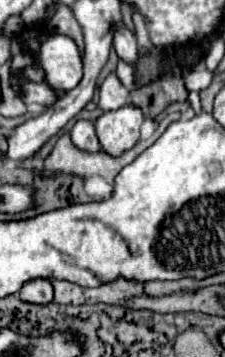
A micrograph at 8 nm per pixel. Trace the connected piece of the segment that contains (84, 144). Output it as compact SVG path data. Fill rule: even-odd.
M80 120L74 124L74 128L70 130L70 138L74 142L76 148L80 148L82 152L90 152L90 154L96 154L100 152L100 144L98 144L98 138L96 138L96 132L94 132L94 124L88 122L88 120Z

